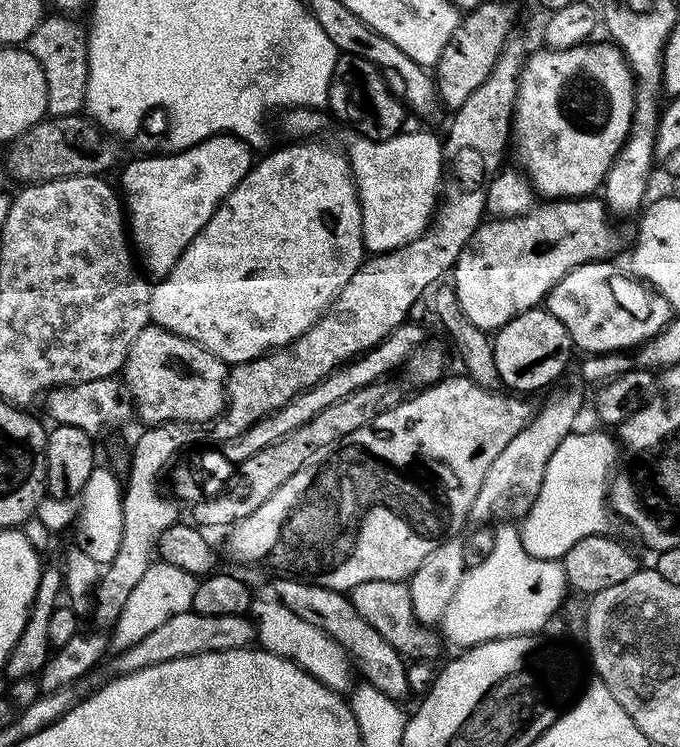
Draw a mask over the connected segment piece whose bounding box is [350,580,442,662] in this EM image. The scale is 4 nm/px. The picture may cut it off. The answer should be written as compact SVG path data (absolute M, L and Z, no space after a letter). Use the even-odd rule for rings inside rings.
M375 580L374 582L362 582L362 586L354 586L350 593L350 599L354 610L400 651L400 655L411 658L416 662L432 662L440 652L441 637L431 627L420 623L416 611L412 605L411 587L403 580Z

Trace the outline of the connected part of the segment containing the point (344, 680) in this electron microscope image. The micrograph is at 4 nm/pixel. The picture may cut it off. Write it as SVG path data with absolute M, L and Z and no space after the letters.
M275 598L257 599L250 609L250 616L256 626L256 640L265 652L273 652L294 662L338 693L347 693L353 687L353 669L348 653L342 650L342 646L338 646L338 642L334 642L334 638L318 630L318 626L310 626L306 618L298 618L298 614L294 614Z

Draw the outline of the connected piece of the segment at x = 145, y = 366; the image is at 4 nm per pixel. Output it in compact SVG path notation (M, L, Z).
M149 323L134 338L126 354L122 379L135 415L141 416L145 425L191 422L200 426L203 420L215 421L223 412L228 395L228 370L229 365L210 354L210 350Z

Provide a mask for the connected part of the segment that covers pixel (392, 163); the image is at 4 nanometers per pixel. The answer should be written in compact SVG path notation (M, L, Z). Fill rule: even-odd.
M405 131L389 140L371 140L356 134L346 147L362 210L364 247L369 253L400 248L416 240L432 223L445 179L444 150L441 137L432 133L435 131L424 131L428 132Z

